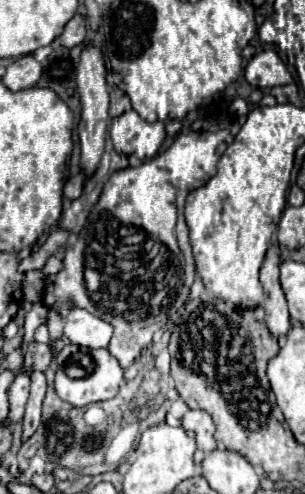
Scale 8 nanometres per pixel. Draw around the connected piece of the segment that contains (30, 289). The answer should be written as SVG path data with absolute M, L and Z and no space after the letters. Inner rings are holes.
M40 270L26 272L24 280L24 298L28 302L40 302L42 300L42 288L44 288L44 274Z

